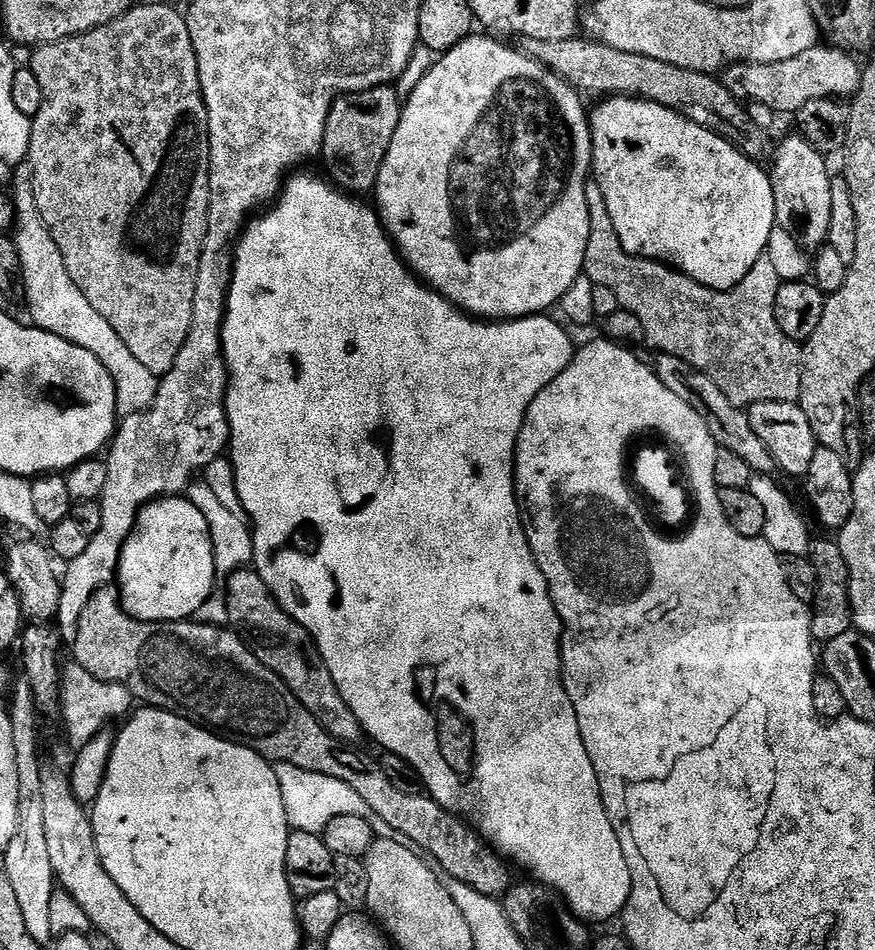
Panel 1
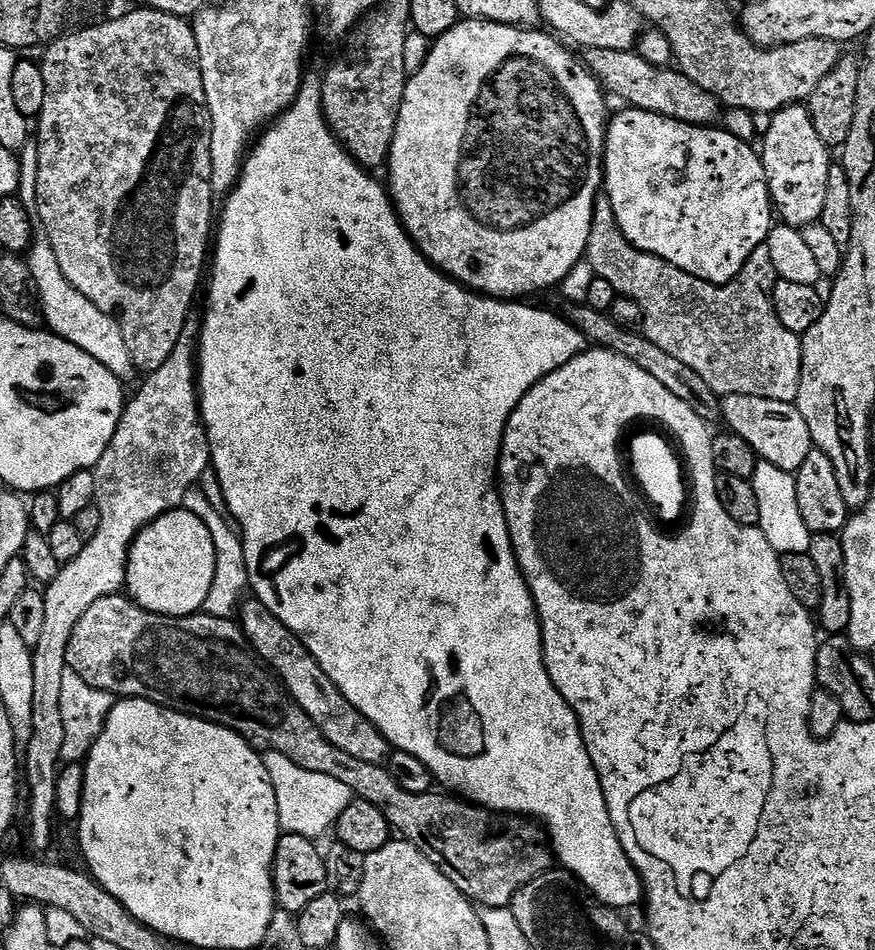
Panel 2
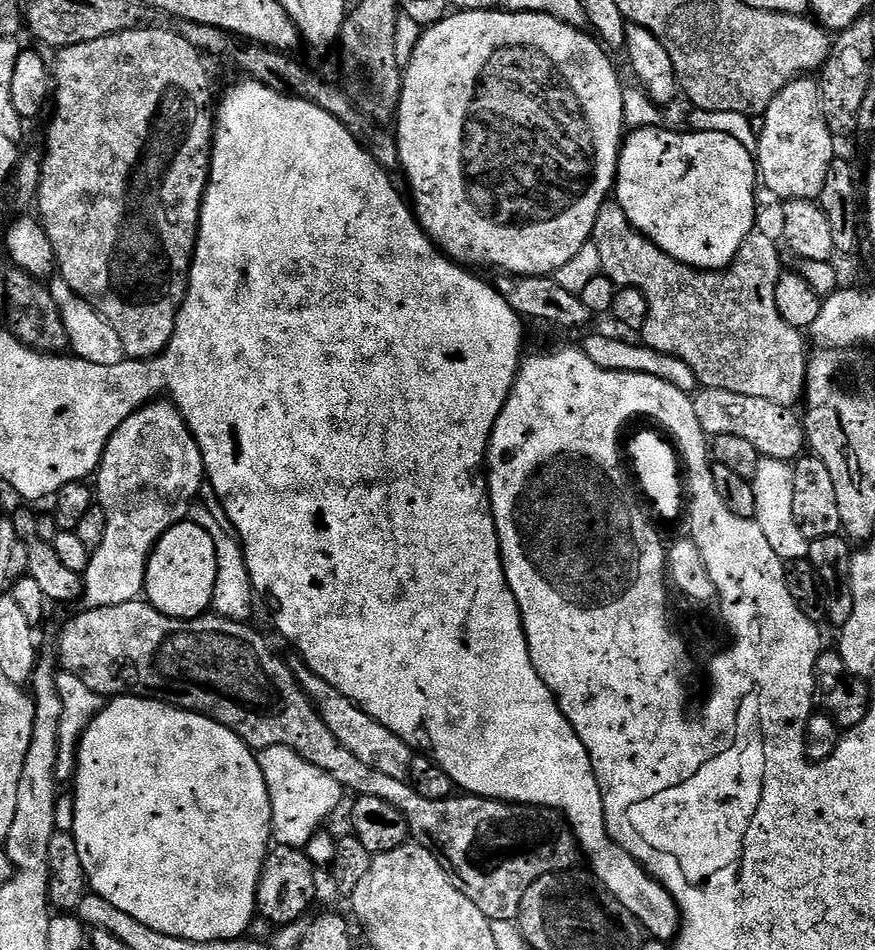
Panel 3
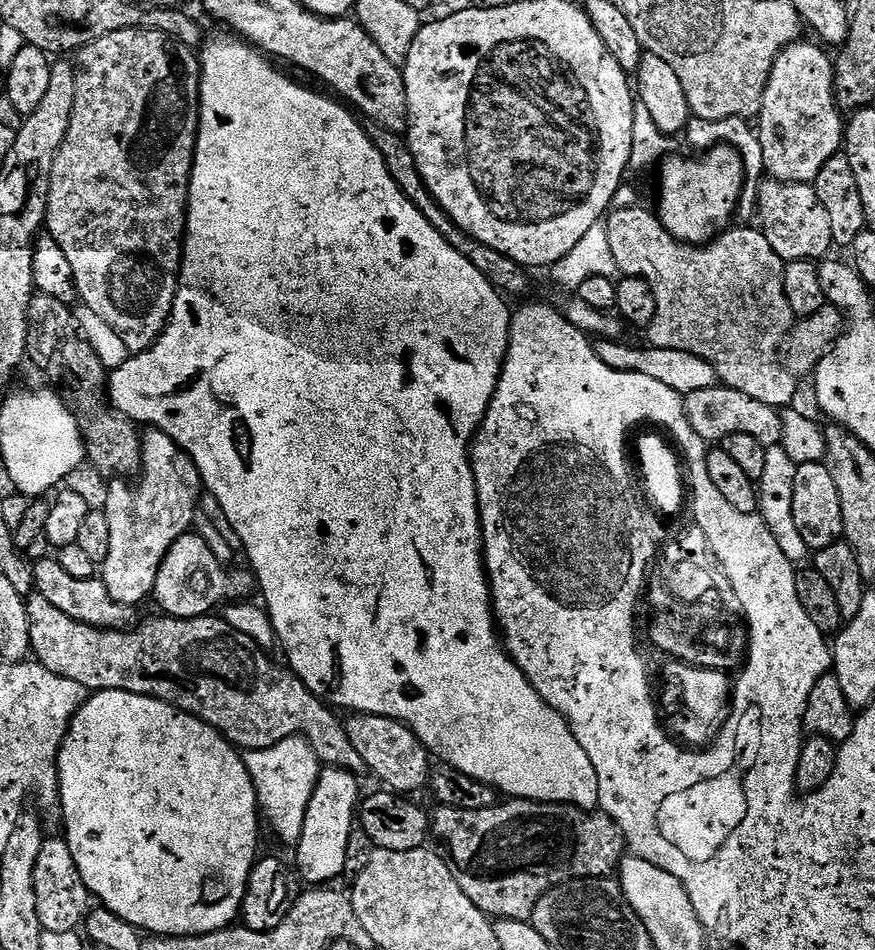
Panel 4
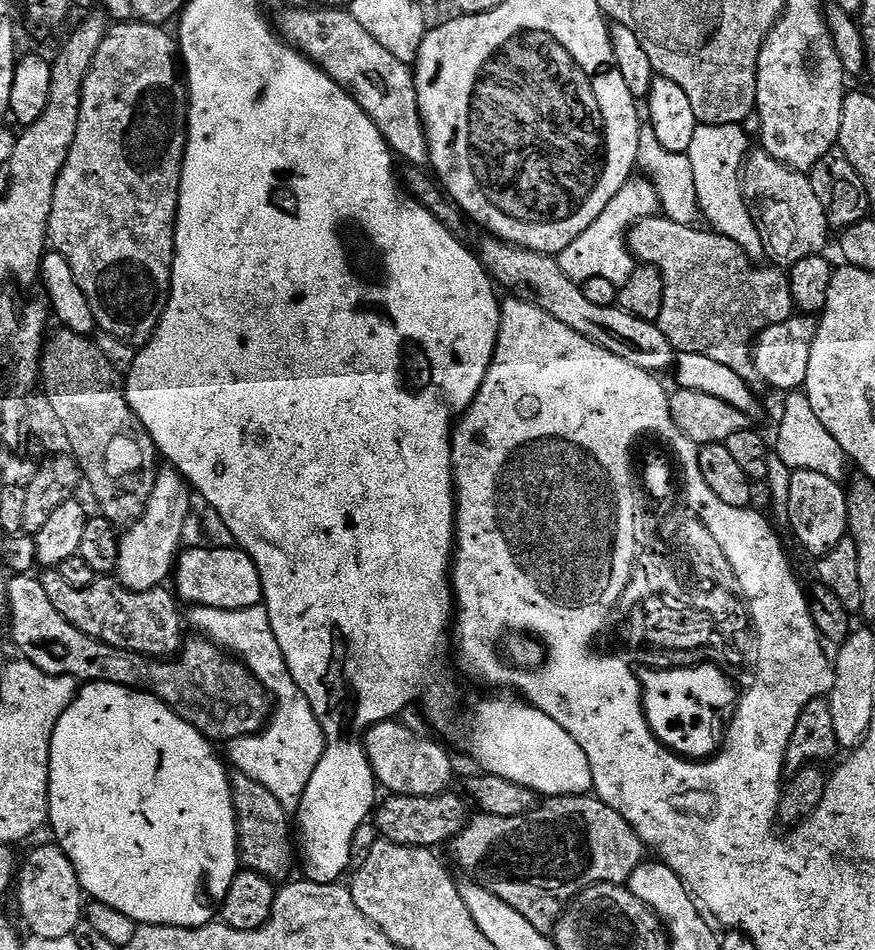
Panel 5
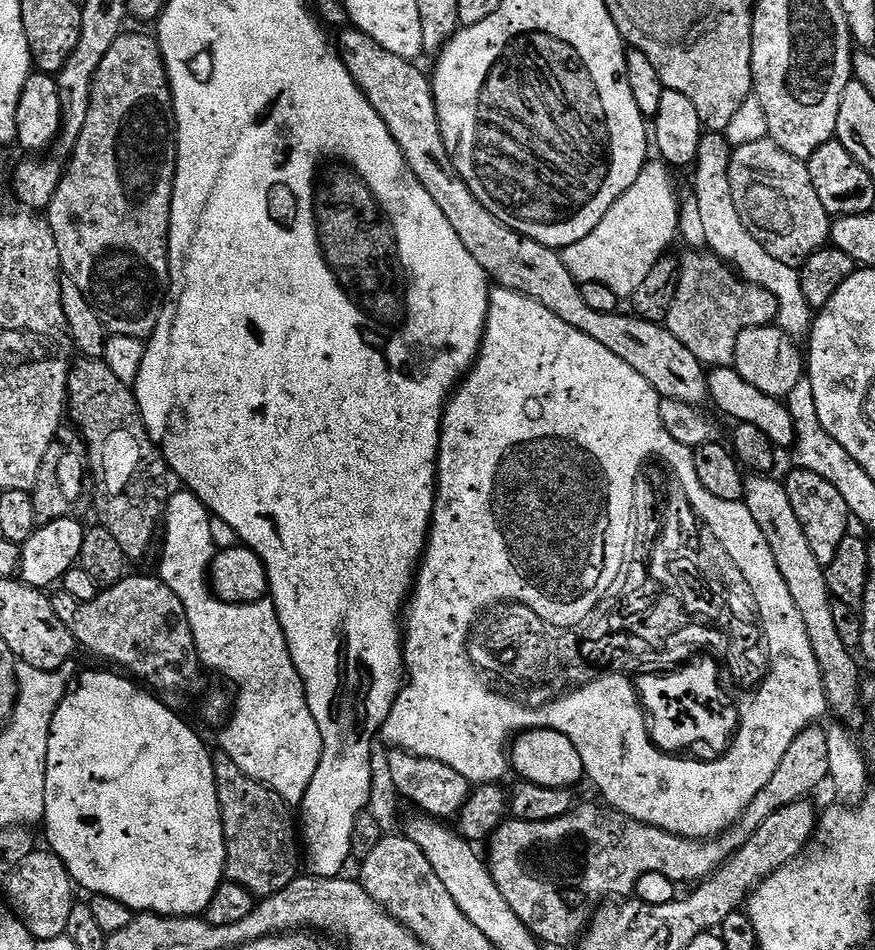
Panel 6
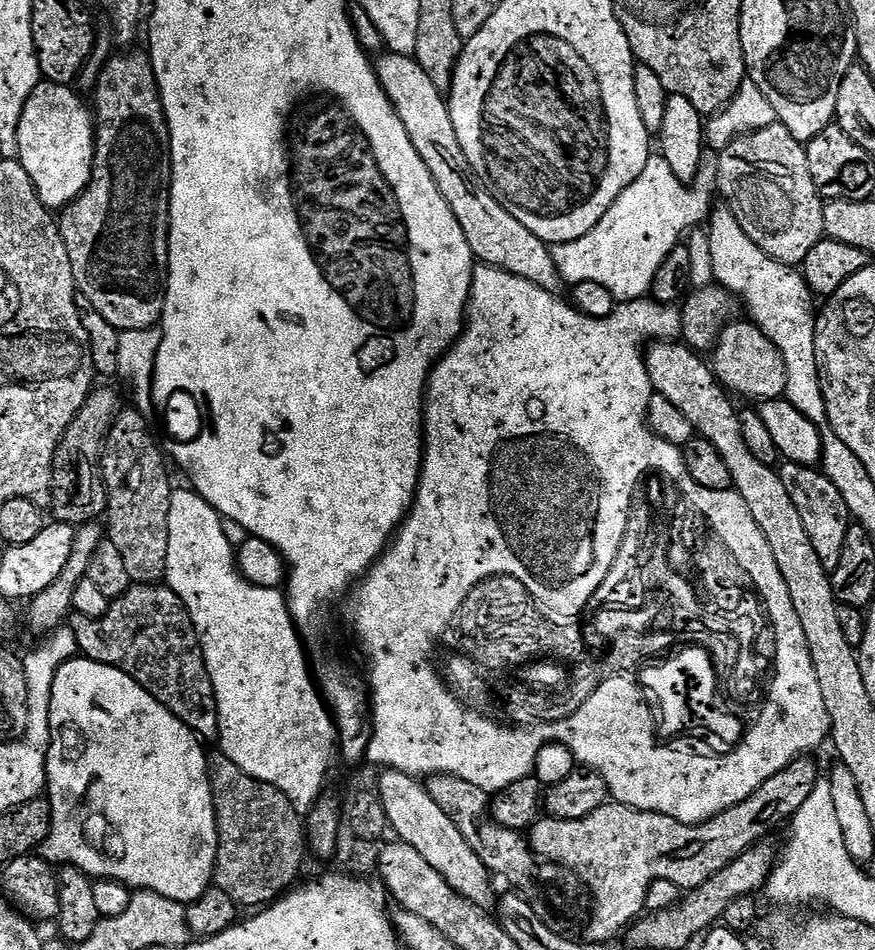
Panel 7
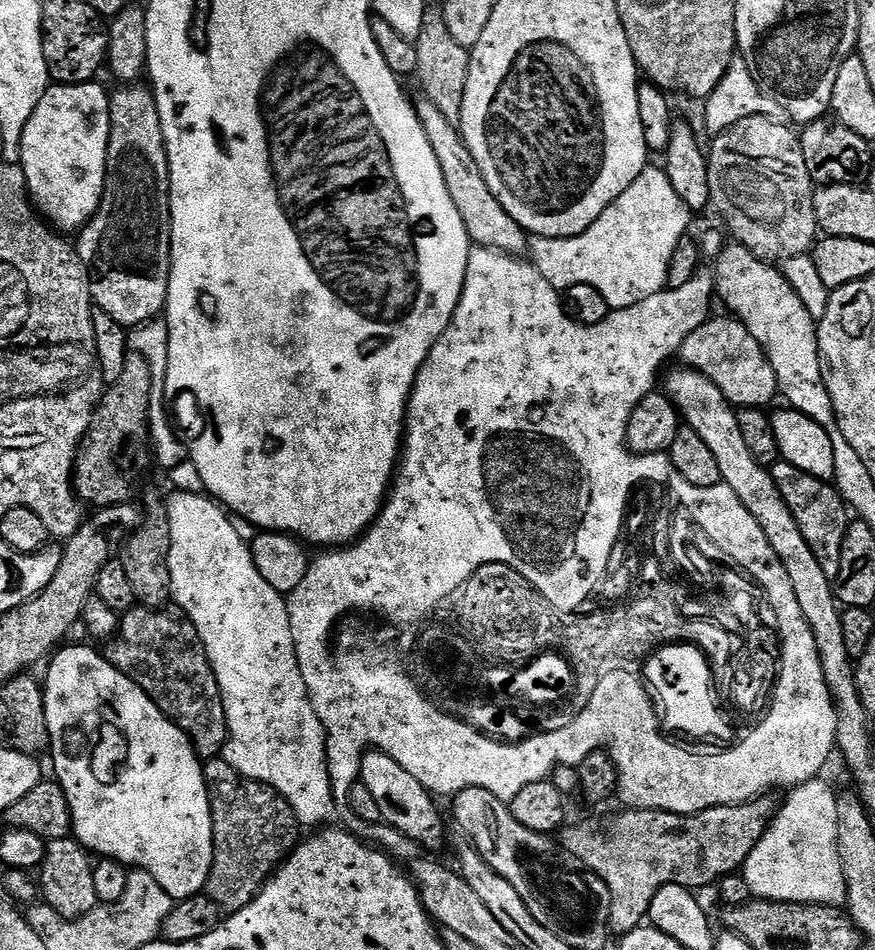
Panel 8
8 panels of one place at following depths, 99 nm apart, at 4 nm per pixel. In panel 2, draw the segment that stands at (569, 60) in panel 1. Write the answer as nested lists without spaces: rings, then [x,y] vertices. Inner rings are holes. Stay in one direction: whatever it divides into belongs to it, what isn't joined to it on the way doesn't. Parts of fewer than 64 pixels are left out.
[[[587,49],[583,53],[582,63],[592,73],[601,88],[609,97],[617,96],[621,105],[662,114],[678,122],[697,126],[712,126],[722,113],[722,105],[715,96],[710,95],[698,82],[690,82],[686,74],[675,67],[656,67],[644,60],[636,50],[619,52],[618,50]]]

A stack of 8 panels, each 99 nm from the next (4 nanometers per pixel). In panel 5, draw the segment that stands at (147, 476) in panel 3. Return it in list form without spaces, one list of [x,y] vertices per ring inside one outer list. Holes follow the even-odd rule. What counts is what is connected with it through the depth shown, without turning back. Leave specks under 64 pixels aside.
[[[164,466],[156,473],[154,490],[146,502],[140,519],[127,525],[120,538],[120,553],[115,575],[125,588],[141,592],[161,587],[164,579],[173,575],[178,553],[182,548],[182,526],[193,515],[194,492],[187,480],[171,466]]]

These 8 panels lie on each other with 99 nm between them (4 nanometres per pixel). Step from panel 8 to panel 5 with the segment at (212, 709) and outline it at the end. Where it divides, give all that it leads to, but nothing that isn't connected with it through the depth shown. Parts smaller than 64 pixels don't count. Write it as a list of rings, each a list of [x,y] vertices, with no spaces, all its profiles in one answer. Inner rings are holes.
[[[89,515],[78,555],[100,578],[90,586],[75,588],[70,586],[70,582],[66,582],[66,578],[62,578],[59,570],[48,570],[39,577],[42,590],[46,590],[46,598],[50,598],[54,610],[58,610],[58,614],[62,614],[66,622],[82,630],[82,634],[90,634],[90,638],[143,656],[175,657],[186,639],[184,624],[180,621],[181,605],[177,597],[169,589],[168,593],[164,586],[135,592],[125,588],[119,579],[104,580],[104,575],[107,572],[115,573],[118,566],[120,538],[117,525],[102,515]]]

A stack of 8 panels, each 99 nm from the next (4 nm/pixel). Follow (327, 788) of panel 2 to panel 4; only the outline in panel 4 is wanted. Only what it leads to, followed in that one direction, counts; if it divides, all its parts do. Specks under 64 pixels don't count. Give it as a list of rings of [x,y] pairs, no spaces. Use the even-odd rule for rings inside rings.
[[[291,736],[269,748],[258,748],[244,756],[250,778],[254,782],[256,799],[263,819],[272,832],[288,846],[295,846],[302,838],[302,826],[306,822],[306,810],[310,798],[318,787],[316,768],[318,761],[314,750],[301,736]]]

